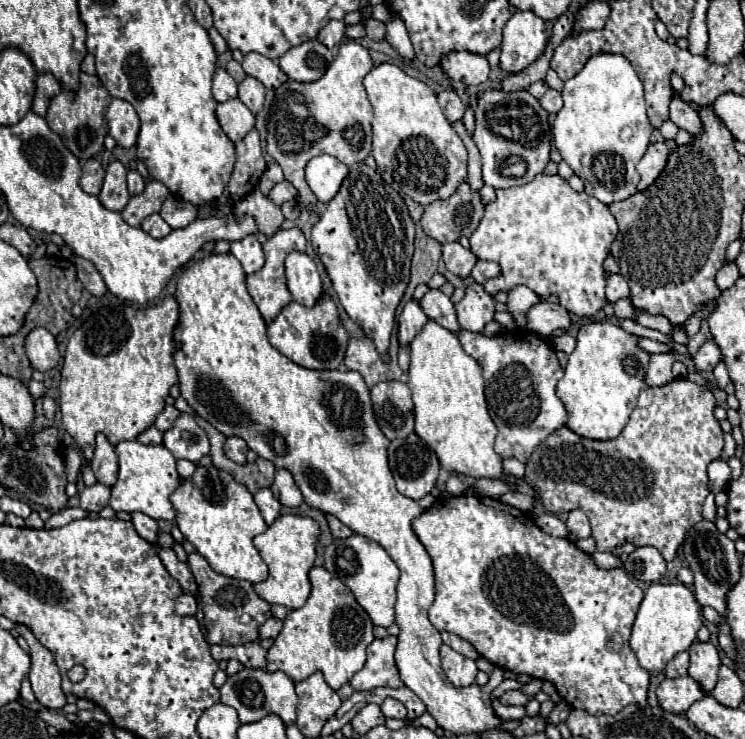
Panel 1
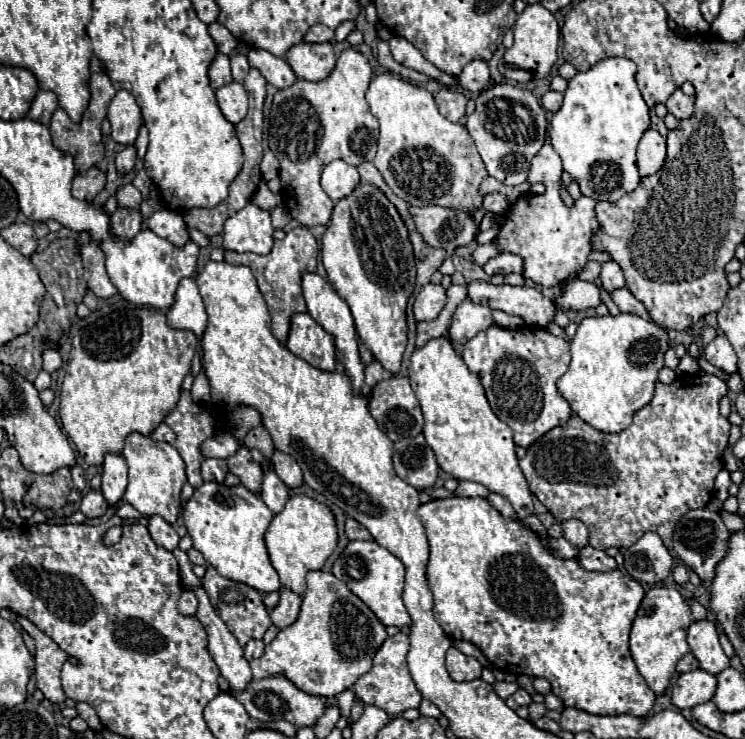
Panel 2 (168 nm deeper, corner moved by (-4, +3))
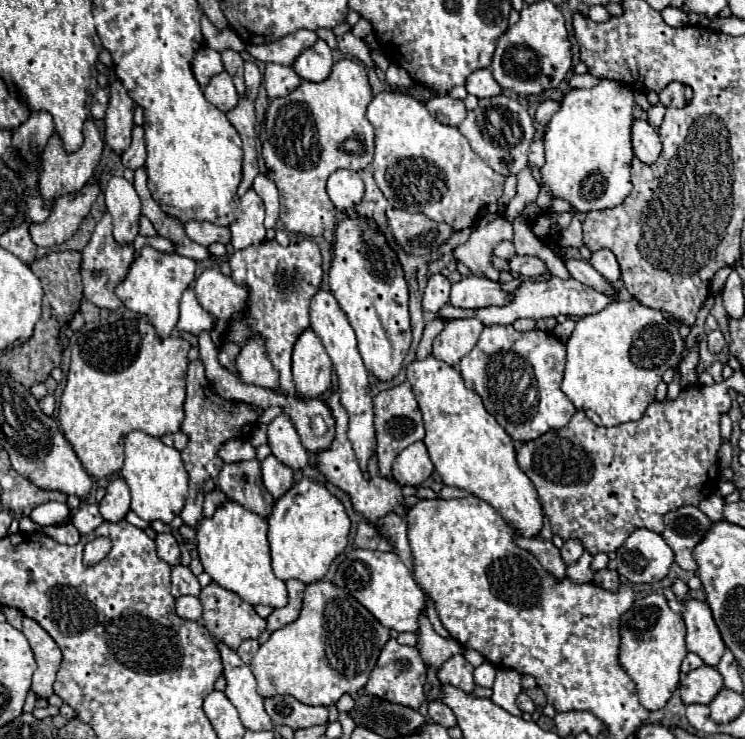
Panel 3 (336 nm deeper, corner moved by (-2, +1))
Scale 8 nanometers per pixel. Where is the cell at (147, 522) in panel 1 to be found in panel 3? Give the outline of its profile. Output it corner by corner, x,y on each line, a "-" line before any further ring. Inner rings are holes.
158,534
154,542
156,542
158,556
164,562
168,562
170,566
180,562
180,548
178,548
178,542
176,542
176,538
172,534

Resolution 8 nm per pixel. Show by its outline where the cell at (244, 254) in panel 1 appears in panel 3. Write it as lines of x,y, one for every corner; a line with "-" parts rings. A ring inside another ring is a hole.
250,188
240,198
240,216
230,224
230,244
234,250
244,250
246,246
258,244
266,240
266,228
264,228
264,204
260,196

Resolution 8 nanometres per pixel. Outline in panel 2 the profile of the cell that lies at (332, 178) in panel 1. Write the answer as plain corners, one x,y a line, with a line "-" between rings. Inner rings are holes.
334,160
322,172
322,188
334,202
350,196
356,186
358,186
358,170
354,166
344,164
342,160

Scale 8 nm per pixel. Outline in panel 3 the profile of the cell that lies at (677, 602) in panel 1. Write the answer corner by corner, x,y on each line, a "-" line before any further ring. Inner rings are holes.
650,594
632,604
620,622
620,664
634,680
640,704
646,710
662,710
676,690
680,664
688,650
684,644
686,626
680,614
672,612
662,594

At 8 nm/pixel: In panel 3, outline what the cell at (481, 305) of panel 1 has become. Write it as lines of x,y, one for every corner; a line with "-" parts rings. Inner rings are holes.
456,318
434,340
434,356
446,364
458,364
478,342
484,324
478,318

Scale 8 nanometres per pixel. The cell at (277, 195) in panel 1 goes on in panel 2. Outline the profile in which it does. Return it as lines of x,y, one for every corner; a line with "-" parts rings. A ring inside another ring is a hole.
262,180
262,184
258,186
256,194
252,196
252,202
254,202
256,206
264,208
264,210
270,210
270,208
274,208
274,206
280,206
280,204
282,204
282,196
280,196
280,194
272,194
272,192
268,190
266,182

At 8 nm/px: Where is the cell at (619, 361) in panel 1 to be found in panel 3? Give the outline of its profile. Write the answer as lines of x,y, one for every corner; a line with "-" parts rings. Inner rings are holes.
616,300
602,312
584,316
576,322
576,328
566,342
568,358
562,380
562,392
570,398
576,410
582,410
598,426
616,426
622,422
640,420
646,408
654,402
656,386
662,380
666,368
676,368
682,356
684,340
678,334
678,326
668,322
660,310
646,308
638,300

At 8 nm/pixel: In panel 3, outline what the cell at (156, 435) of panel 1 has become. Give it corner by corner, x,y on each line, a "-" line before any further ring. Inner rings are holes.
178,430
178,432
172,432
172,434
164,434
160,440
162,440
166,446
172,446
172,448
176,448
176,450
182,450
182,448
186,446
186,442
188,442
186,434
182,434
180,430

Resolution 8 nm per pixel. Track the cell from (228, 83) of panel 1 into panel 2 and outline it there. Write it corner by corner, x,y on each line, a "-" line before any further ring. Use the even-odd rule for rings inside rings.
216,54
216,58
212,60
210,68
208,68
208,78
210,78
210,86
216,90
228,82
232,82
232,74
230,74
230,60
224,54

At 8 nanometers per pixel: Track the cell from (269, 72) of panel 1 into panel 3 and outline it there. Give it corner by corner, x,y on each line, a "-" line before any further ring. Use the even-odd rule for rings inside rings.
266,64
266,70
264,70
264,86
266,86
270,98
278,98
278,96
290,94
300,84
300,80
302,78
290,66

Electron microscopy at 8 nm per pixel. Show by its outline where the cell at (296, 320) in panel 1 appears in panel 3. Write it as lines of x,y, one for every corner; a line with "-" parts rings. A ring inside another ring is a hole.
306,328
294,344
292,374
300,398
318,398
330,388
332,360
312,328

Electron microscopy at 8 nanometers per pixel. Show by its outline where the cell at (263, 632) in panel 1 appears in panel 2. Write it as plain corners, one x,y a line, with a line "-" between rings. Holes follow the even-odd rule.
282,588
280,592
280,602
274,610
270,610
270,618
272,618
272,624
276,628
286,628
290,624
296,622
298,614
300,614
300,604
302,604
302,596
294,594
292,590
288,588

